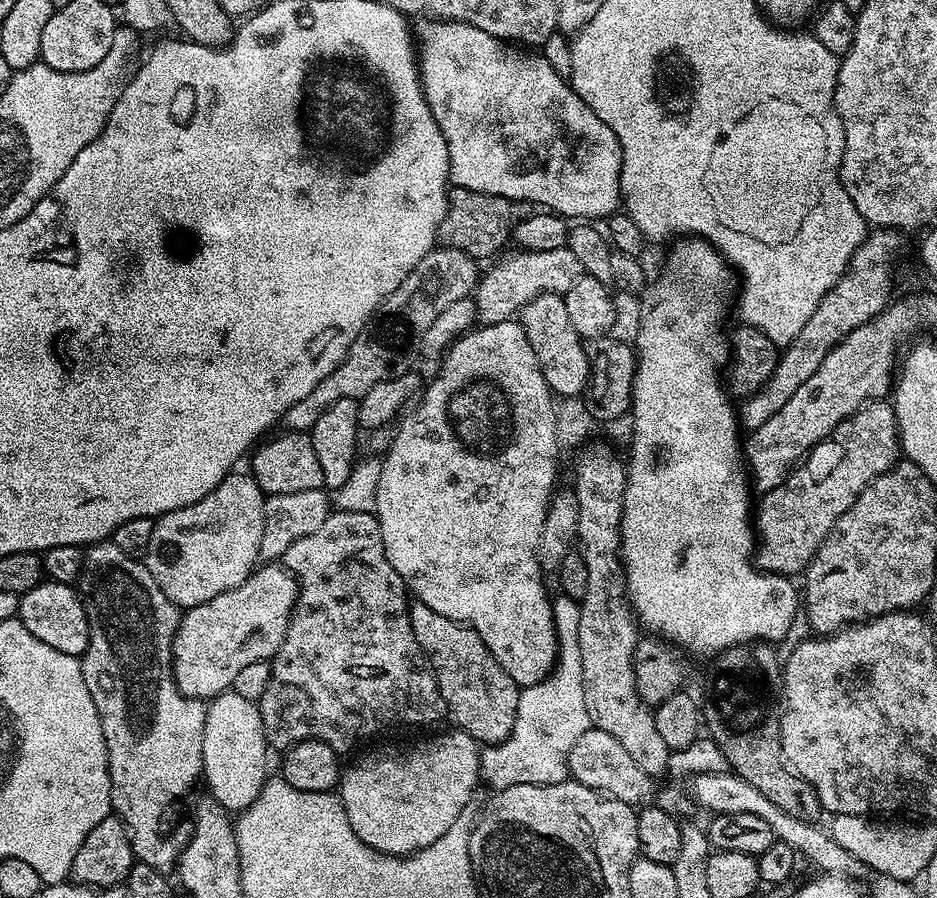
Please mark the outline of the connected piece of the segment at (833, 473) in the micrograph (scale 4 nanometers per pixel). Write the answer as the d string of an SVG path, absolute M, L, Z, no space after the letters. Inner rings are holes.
M887 399L869 400L850 418L846 418L821 444L815 444L802 463L788 473L777 488L759 497L760 509L754 512L754 532L758 539L754 544L754 560L765 572L789 578L803 573L812 556L830 534L834 522L858 502L862 490L870 486L884 472L890 471L901 459L900 431L896 412Z

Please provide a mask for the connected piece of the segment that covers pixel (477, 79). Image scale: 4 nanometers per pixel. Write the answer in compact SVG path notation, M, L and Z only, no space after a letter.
M420 18L414 24L414 40L418 45L418 67L420 70L420 87L424 89L424 97L430 108L430 114L438 126L441 135L444 136L446 159L448 162L448 175L451 183L466 190L478 191L484 195L498 195L511 202L517 200L529 200L532 204L540 204L541 209L556 213L565 218L583 218L588 222L596 222L599 216L608 218L621 207L620 175L622 174L622 148L620 139L582 102L582 98L572 89L571 83L565 77L560 76L546 62L542 54L525 50L515 43L507 40L499 40L496 36L486 34L486 30L478 30L478 26L459 24L456 20L437 20L435 18Z

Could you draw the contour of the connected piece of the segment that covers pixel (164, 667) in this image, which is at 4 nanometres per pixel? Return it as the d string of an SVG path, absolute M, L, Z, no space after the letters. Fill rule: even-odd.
M110 542L93 544L83 553L83 564L78 579L78 591L80 601L86 610L86 618L90 626L90 642L86 646L83 657L80 660L82 666L82 678L86 678L86 690L90 690L90 698L94 698L94 706L98 710L98 718L102 722L102 734L106 738L106 750L108 751L108 769L110 770L110 782L112 783L112 812L120 817L124 824L124 831L128 833L128 841L132 844L132 855L139 863L146 866L154 866L154 870L168 874L177 867L180 853L188 845L188 839L192 836L193 821L184 813L184 799L192 792L192 787L202 780L204 763L202 762L202 734L206 734L206 714L208 713L205 701L192 700L184 696L178 690L176 679L172 677L172 643L174 634L180 625L181 609L162 594L158 582L150 574L147 563L141 562L137 557L122 554L118 546Z

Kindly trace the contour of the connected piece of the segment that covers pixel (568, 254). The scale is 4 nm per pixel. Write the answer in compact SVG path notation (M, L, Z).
M566 246L558 250L548 251L526 251L515 250L516 252L499 257L496 263L485 275L477 281L477 287L474 293L476 302L477 319L483 324L497 324L500 321L511 319L523 306L532 301L532 299L546 292L564 295L570 287L583 275L583 268L578 258L575 258L572 251Z

